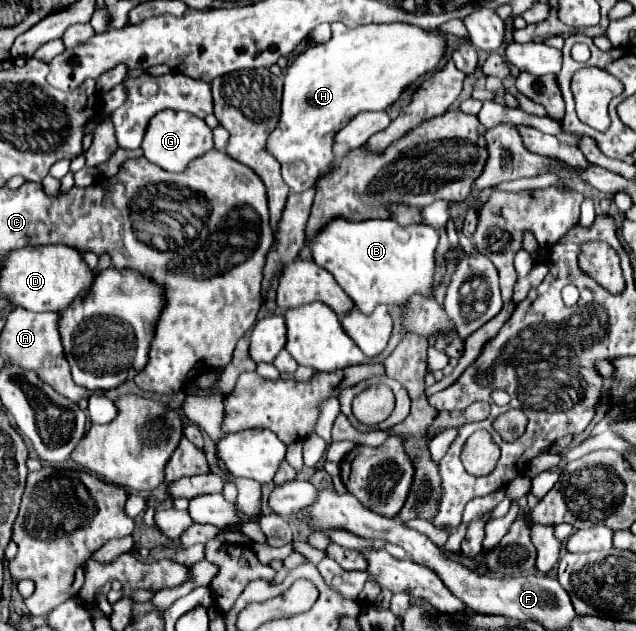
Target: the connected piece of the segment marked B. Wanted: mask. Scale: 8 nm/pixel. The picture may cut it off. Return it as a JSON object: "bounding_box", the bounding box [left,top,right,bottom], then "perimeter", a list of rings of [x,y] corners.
{"bounding_box":[313,219,437,313],"perimeter":[[[365,219],[365,221],[331,221],[313,239],[313,259],[327,269],[341,285],[361,313],[373,313],[377,305],[405,307],[413,295],[433,295],[435,275],[435,247],[437,229],[427,225],[401,227],[393,219]]]}

